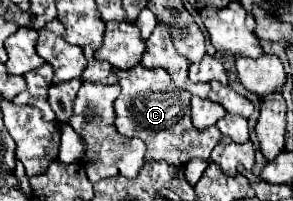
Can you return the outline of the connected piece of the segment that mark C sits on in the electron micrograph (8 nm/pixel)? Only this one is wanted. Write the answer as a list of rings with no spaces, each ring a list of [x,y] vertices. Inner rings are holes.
[[[136,65],[130,71],[114,71],[120,79],[122,93],[116,99],[116,127],[124,137],[138,137],[146,143],[146,161],[166,161],[170,165],[186,165],[192,159],[208,161],[212,147],[218,145],[222,133],[218,127],[198,131],[190,121],[190,93],[174,87],[170,75],[162,69],[146,69]]]

